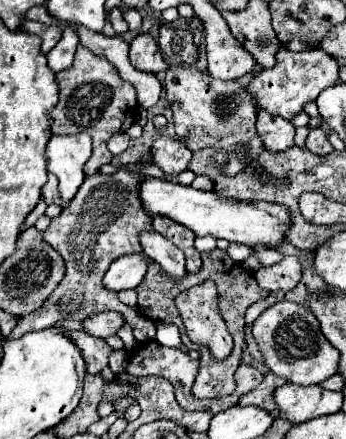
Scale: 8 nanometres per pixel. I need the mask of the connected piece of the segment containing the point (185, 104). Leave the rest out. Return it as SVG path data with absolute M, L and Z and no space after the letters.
M175 66L165 72L165 90L175 118L175 132L179 138L189 138L189 150L197 152L209 146L223 150L229 156L227 164L235 166L237 174L265 152L265 144L255 130L257 110L251 98L243 96L243 86L239 82L219 82L205 70Z

